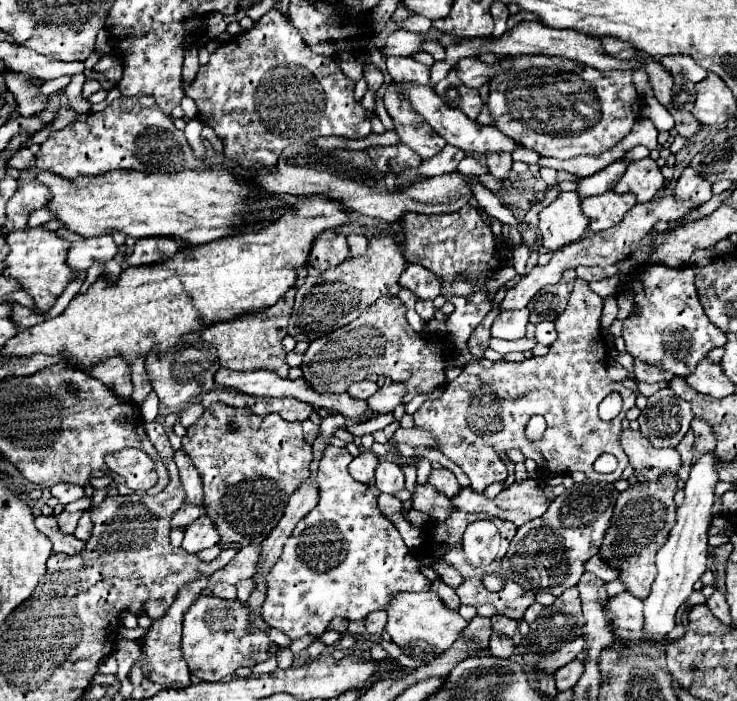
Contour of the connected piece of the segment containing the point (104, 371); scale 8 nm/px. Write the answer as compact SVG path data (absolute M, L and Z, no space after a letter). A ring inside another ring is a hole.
M109 358L105 362L99 362L91 370L91 376L101 380L121 400L129 400L129 396L133 392L133 384L131 384L129 374L131 374L131 368L127 362L123 362L123 358Z

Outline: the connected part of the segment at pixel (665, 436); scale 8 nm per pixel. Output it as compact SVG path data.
M665 388L647 398L647 406L639 416L639 426L641 434L655 448L675 448L689 430L691 420L693 414L689 402Z

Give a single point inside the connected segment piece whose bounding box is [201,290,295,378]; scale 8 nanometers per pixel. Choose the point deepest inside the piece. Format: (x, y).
(251, 342)

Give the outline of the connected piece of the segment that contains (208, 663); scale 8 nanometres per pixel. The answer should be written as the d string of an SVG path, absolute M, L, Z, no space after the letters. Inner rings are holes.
M215 596L197 598L183 618L183 658L199 680L219 682L233 676L241 666L253 668L257 662L269 658L267 648L271 646L271 640L267 638L265 630L267 624L263 618L251 622L245 606L239 600L221 600Z

